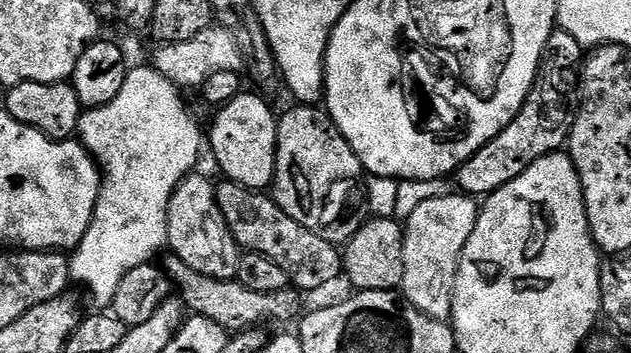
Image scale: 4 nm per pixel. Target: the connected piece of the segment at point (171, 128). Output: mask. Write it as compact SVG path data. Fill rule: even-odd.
M153 65L131 66L120 93L116 93L108 105L89 108L78 123L77 138L98 164L102 187L98 190L88 233L84 233L80 245L69 256L70 278L90 290L90 299L98 306L95 308L109 308L116 297L116 289L120 289L120 281L124 281L132 269L151 262L155 258L153 255L167 246L168 205L172 193L197 168L194 166L202 155L202 147L204 151L203 128L201 131L197 121L190 116L182 95L183 92Z

